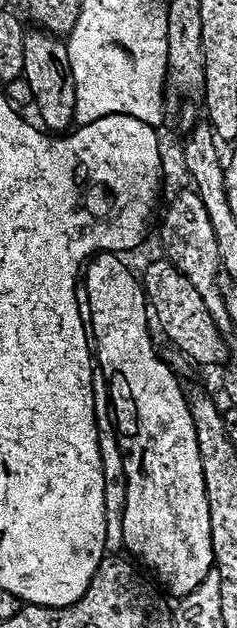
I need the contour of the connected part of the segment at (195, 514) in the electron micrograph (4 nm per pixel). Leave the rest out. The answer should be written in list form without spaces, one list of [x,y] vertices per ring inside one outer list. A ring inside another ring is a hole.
[[[101,250],[87,261],[86,267],[82,272],[82,296],[86,301],[86,320],[90,325],[91,339],[94,341],[94,360],[98,365],[98,371],[108,379],[108,399],[112,402],[112,415],[116,422],[116,437],[118,438],[118,446],[120,447],[124,473],[126,474],[126,510],[122,514],[122,538],[124,539],[124,548],[127,551],[132,551],[133,554],[131,553],[131,555],[145,569],[148,567],[173,592],[173,597],[179,598],[193,592],[210,575],[214,568],[212,539],[210,538],[210,506],[206,498],[206,486],[204,485],[204,475],[202,474],[202,458],[198,450],[194,418],[190,414],[190,406],[188,405],[189,397],[187,395],[184,396],[184,388],[180,385],[181,377],[173,372],[172,367],[168,365],[168,361],[163,355],[159,356],[156,353],[156,344],[152,341],[151,330],[148,329],[148,320],[150,324],[150,301],[144,291],[144,285],[138,279],[137,273],[135,276],[116,256],[119,255],[115,251]]]

